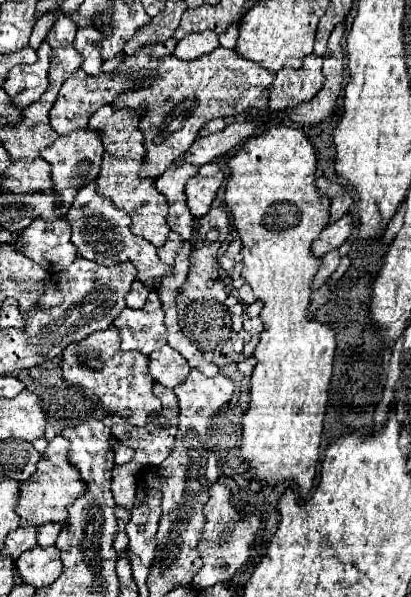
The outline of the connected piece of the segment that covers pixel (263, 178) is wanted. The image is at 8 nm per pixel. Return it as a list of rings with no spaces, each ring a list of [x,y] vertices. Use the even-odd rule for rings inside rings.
[[[270,127],[262,135],[250,137],[238,153],[228,161],[230,179],[226,185],[224,201],[232,211],[234,227],[244,243],[242,247],[242,277],[252,287],[254,295],[264,301],[260,313],[264,321],[264,331],[260,333],[260,343],[254,351],[258,359],[252,373],[250,387],[250,407],[242,419],[242,445],[240,455],[256,469],[256,479],[264,483],[278,483],[290,479],[296,483],[300,497],[306,497],[312,489],[318,463],[318,447],[322,421],[328,403],[328,391],[333,372],[336,339],[334,331],[308,317],[308,307],[312,299],[312,281],[322,263],[322,259],[310,253],[310,245],[330,221],[330,199],[316,189],[316,149],[300,129],[292,127]]]

